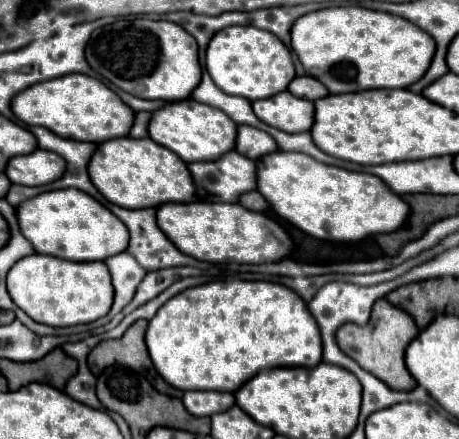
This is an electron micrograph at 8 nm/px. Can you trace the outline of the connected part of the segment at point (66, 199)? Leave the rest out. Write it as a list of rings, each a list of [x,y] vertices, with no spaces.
[[[57,189],[23,201],[17,209],[23,237],[37,253],[69,261],[105,261],[127,249],[127,227],[99,201],[79,189]]]

